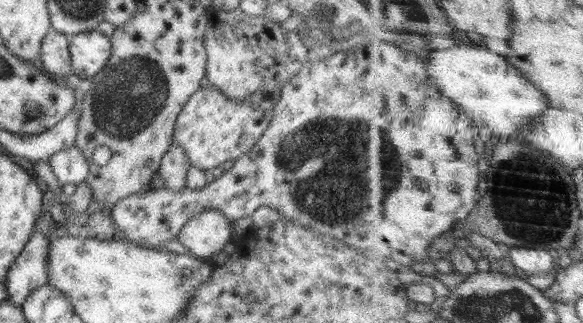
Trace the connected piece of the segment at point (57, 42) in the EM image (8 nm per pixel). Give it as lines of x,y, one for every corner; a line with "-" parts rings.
50,28
42,40
38,64
51,77
67,78
73,73
67,34

